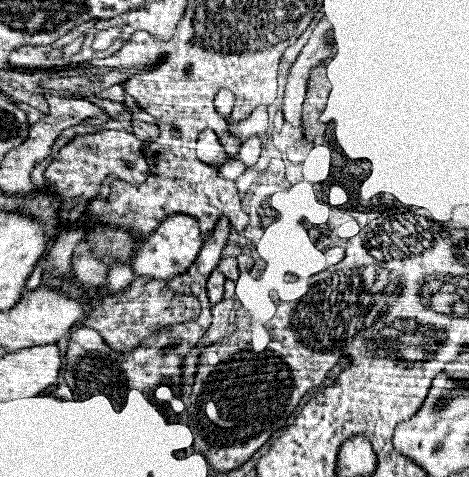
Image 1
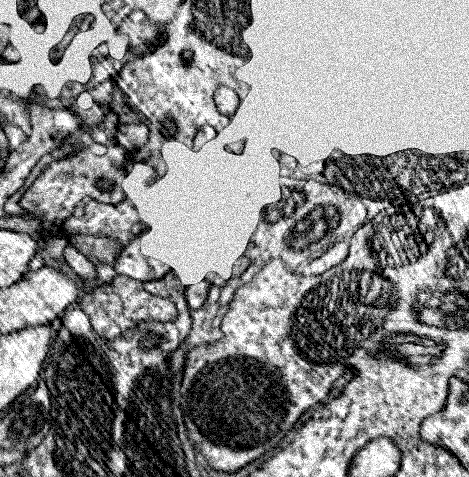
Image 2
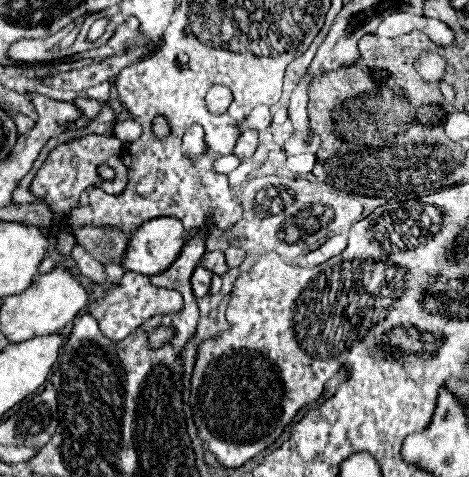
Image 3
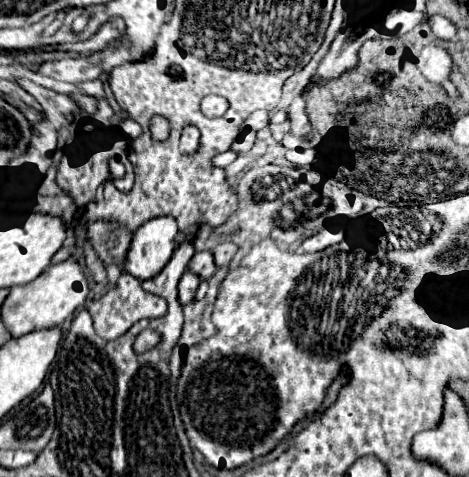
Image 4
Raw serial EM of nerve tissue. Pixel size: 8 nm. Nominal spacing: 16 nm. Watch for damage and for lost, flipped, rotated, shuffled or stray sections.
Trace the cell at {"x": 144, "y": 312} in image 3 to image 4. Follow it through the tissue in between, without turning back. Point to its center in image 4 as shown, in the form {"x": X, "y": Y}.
{"x": 113, "y": 315}

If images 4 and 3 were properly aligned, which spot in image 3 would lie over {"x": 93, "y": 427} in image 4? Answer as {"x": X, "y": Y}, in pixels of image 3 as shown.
{"x": 99, "y": 427}

